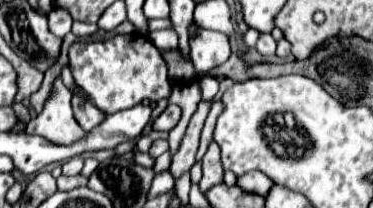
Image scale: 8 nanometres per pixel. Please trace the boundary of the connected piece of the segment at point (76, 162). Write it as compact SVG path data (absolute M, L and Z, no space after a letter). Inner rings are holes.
M70 158L68 162L62 164L62 174L64 174L64 176L76 176L76 174L80 174L82 164L84 164L82 158Z

